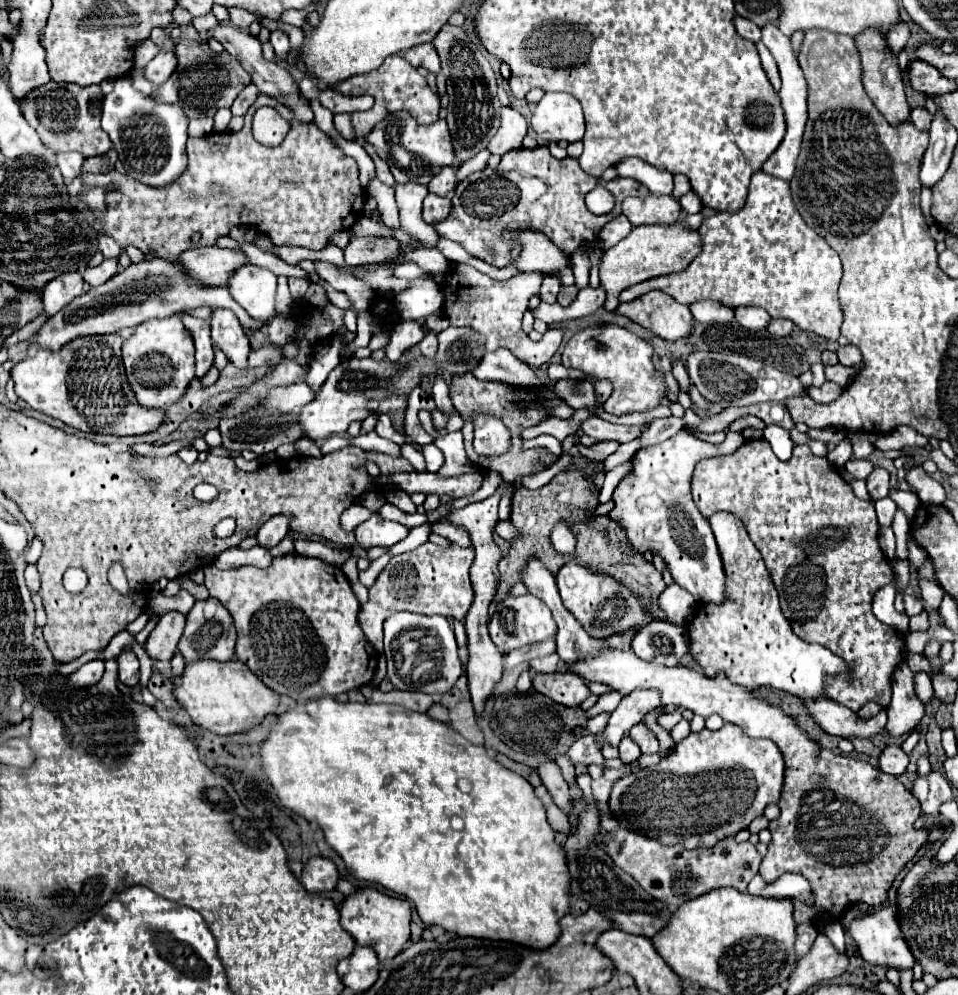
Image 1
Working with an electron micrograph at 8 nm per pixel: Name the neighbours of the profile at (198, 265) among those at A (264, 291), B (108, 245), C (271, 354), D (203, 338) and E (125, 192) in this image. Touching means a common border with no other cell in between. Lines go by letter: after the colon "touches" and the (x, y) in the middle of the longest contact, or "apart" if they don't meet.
A: touches (234, 270)
B: apart
C: apart
D: apart
E: touches (193, 248)

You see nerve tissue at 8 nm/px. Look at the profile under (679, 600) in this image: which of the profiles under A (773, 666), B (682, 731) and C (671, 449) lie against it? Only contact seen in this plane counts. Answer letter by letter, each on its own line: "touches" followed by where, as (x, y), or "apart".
A: touches (692, 615)
B: apart
C: touches (687, 591)

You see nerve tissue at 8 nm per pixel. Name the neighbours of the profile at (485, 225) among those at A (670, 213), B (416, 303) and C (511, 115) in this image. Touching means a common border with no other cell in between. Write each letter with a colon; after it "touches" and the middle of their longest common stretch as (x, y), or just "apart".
A: touches (634, 196)
B: apart
C: touches (511, 150)

